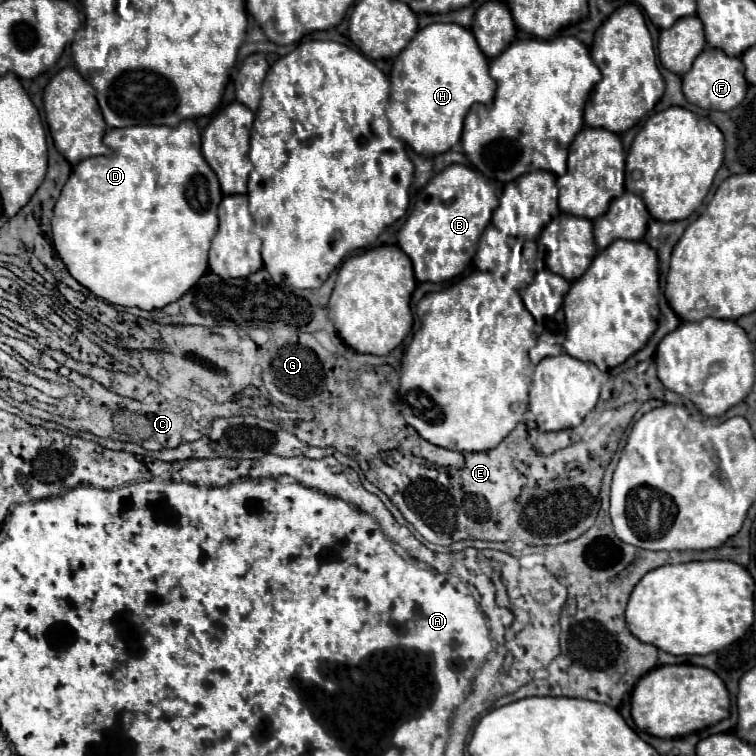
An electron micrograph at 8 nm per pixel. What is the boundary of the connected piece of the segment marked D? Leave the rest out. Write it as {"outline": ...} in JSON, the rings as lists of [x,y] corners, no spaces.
{"outline":[[[190,119],[178,127],[136,125],[108,129],[104,145],[112,149],[112,155],[84,159],[62,187],[52,217],[54,249],[70,275],[100,299],[122,307],[162,309],[178,301],[208,269],[210,239],[218,229],[216,211],[222,201],[218,177],[200,153],[200,131]]]}

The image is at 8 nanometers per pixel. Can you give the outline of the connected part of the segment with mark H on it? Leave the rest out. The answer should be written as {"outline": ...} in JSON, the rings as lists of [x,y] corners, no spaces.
{"outline":[[[432,23],[422,29],[398,55],[390,83],[390,133],[424,157],[444,153],[456,145],[468,109],[474,103],[488,105],[496,91],[496,81],[488,75],[488,59],[480,53],[476,37],[470,29],[454,23]]]}

